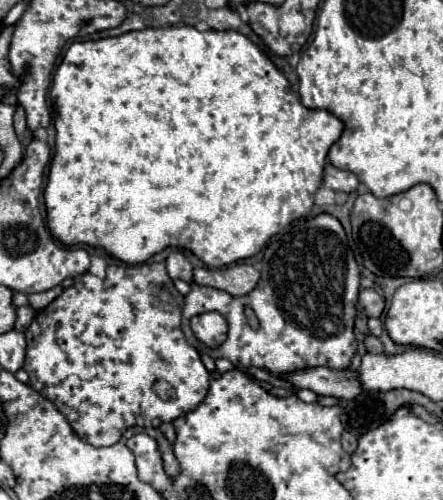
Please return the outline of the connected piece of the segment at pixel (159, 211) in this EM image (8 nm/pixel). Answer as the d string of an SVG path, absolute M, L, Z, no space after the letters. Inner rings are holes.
M176 25L176 27L160 27L160 29L142 29L142 31L130 31L130 33L122 33L118 37L104 37L104 39L96 39L96 41L76 41L70 45L70 49L66 51L60 67L56 69L54 73L54 85L49 90L49 100L53 104L53 123L56 130L54 154L52 157L52 163L50 163L50 175L48 175L48 185L46 185L46 191L44 191L44 201L46 201L46 211L48 211L48 227L52 231L55 239L59 241L65 247L72 247L78 244L90 245L90 247L102 247L106 249L108 253L112 253L118 261L122 263L128 263L128 265L136 265L136 263L144 263L146 259L150 259L152 255L160 253L162 249L170 247L170 245L176 245L176 247L182 247L182 249L188 249L192 251L198 259L202 259L206 265L210 267L224 267L224 265L230 265L234 261L240 261L240 259L248 259L256 253L260 253L264 249L264 245L268 243L268 239L272 235L278 234L280 231L289 226L294 219L300 219L304 217L312 205L314 205L314 193L318 191L318 187L322 185L322 171L324 171L324 163L326 163L326 155L328 155L328 149L340 139L342 135L342 121L336 119L332 113L328 111L322 111L322 109L306 109L298 95L290 89L290 83L288 79L274 67L274 63L248 39L244 37L242 33L238 31L204 31L200 33L196 27L190 27L190 25Z

